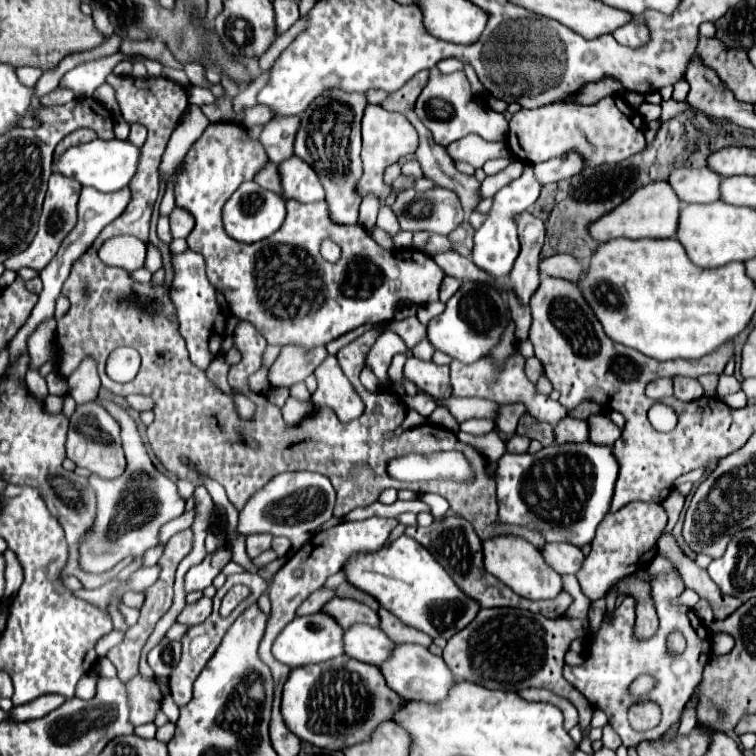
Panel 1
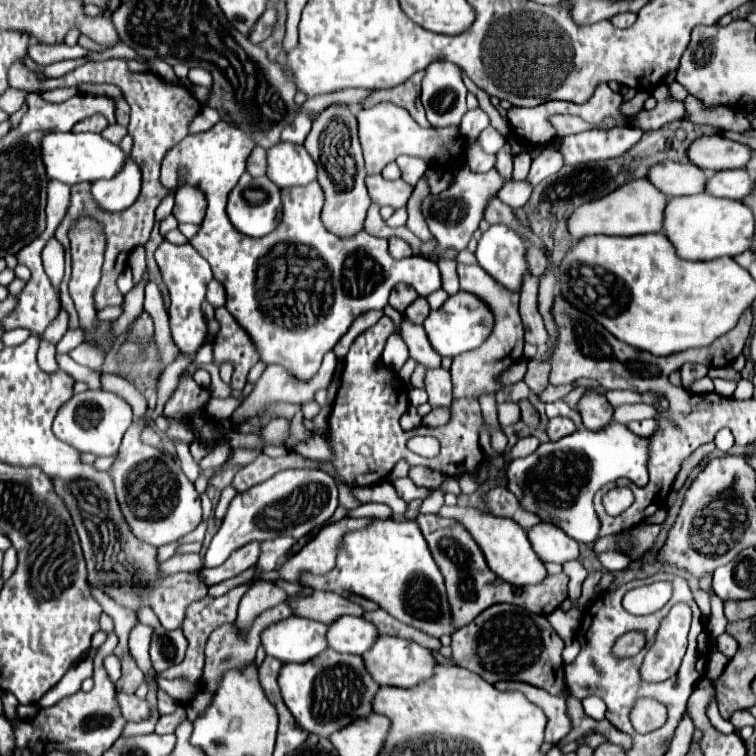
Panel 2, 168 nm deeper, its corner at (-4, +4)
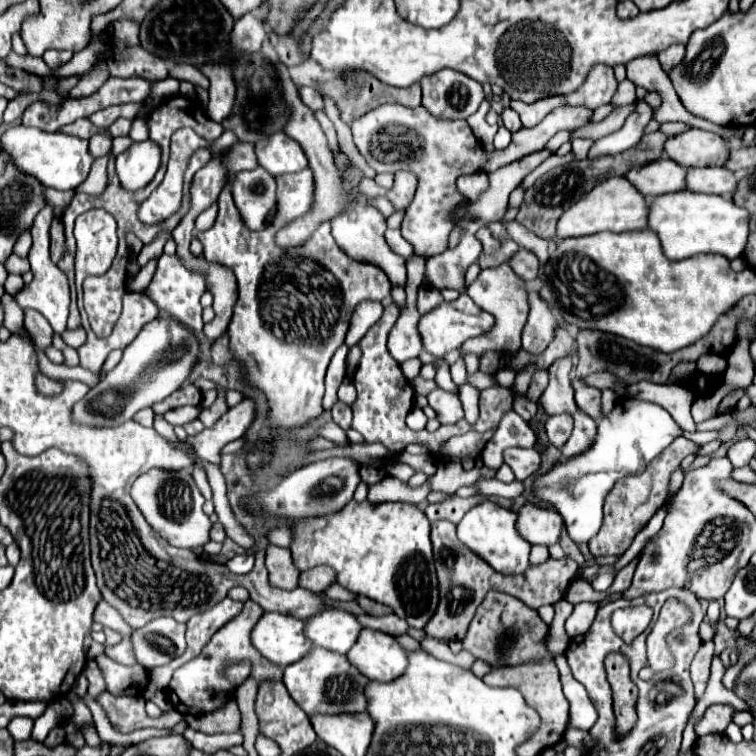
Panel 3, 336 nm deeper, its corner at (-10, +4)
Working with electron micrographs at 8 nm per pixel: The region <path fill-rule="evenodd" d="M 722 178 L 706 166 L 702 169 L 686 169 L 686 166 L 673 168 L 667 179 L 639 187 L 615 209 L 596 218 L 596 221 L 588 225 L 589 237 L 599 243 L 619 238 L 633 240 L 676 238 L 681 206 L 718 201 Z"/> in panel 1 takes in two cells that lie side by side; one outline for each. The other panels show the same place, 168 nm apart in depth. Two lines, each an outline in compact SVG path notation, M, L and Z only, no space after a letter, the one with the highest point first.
M686 166L673 168L665 179L681 204L707 204L719 200L720 177L712 169L686 169Z
M656 181L639 187L632 193L632 196L622 200L615 209L596 218L596 221L588 225L588 234L592 240L599 241L599 243L619 238L633 240L676 238L681 206L681 201L676 193L673 193L667 181Z

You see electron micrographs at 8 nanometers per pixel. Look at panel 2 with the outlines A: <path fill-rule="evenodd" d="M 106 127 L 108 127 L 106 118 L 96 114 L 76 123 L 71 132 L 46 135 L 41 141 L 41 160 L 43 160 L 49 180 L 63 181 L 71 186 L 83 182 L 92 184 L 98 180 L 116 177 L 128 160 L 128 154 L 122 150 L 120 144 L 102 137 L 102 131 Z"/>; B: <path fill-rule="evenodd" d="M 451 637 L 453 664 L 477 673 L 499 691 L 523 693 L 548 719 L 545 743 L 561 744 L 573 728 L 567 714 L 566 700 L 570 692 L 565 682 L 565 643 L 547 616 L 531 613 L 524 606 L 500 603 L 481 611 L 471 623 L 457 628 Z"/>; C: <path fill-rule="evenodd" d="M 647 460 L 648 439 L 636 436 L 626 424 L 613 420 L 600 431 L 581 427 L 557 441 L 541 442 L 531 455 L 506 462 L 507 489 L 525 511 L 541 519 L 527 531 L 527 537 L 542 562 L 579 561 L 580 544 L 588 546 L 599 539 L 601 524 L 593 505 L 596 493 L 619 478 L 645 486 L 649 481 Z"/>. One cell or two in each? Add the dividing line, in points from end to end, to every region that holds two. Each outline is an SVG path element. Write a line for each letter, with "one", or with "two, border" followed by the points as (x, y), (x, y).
A: two, border (71, 132), (89, 131), (100, 134)
B: two, border (494, 684), (500, 680), (518, 680), (543, 688), (554, 695), (561, 696), (565, 700)
C: two, border (541, 522), (555, 524), (579, 544)

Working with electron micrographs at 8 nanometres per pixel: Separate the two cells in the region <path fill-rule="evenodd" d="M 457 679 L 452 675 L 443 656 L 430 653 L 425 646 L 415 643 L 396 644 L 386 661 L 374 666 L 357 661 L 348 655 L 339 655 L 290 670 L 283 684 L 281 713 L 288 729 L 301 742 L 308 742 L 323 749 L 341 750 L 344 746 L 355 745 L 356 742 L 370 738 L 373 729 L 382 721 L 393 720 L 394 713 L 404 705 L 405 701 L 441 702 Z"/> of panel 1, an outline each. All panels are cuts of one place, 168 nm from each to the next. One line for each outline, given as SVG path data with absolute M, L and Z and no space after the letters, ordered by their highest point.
M415 643L396 644L386 661L377 665L388 688L398 693L405 701L441 702L457 679L452 675L443 656L430 653L425 646Z
M344 654L291 669L283 684L281 702L286 726L301 742L341 750L370 738L373 729L382 721L393 720L394 713L405 700L388 688L378 666Z

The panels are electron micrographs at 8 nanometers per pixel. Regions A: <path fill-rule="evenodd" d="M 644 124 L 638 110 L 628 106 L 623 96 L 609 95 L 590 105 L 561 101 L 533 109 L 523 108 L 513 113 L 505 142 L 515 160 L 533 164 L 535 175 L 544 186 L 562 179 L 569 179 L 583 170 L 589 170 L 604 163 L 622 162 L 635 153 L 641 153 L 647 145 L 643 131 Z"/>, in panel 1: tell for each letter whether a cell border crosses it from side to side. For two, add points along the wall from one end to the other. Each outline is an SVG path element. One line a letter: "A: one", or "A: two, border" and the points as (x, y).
A: two, border (533, 164), (566, 152), (573, 147), (584, 159), (585, 169)

